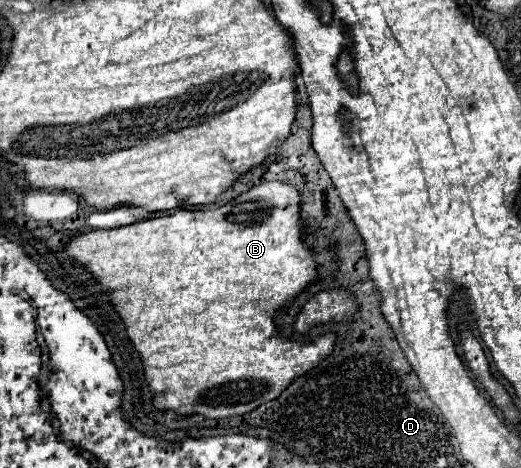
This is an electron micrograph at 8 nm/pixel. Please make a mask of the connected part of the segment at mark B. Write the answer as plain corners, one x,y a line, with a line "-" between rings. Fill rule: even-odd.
261,182
257,186
251,186
247,192
241,194
241,216
231,218
227,214
227,208
217,208
217,210
175,210
165,216
157,216
151,220
143,220
137,224
113,228
113,230
91,230
87,234
77,236
69,246
67,254
87,268
89,272
95,274
97,282
103,288
109,288
109,296
113,304
117,306
125,326
127,334
135,346
135,350
143,356
143,368
147,382
151,390
155,392
155,406
161,410
173,410
177,414
203,414
209,418
227,418
227,416
237,416
251,412
259,408
261,404
279,398
279,394
299,376
307,374
313,370
319,362
323,362
333,350
335,350
335,340
337,336
331,332
325,332
319,336
315,342
297,342
297,340
285,340
279,336
275,328
275,314
277,310
283,310
291,300
295,300
309,284
319,280
317,272
317,262
313,258
313,250
309,244
305,244
303,232
301,232
301,196
299,190
287,182

